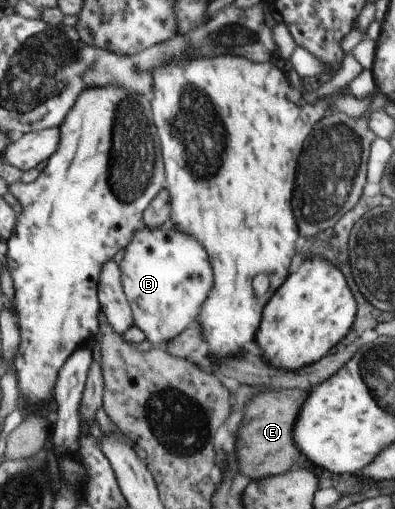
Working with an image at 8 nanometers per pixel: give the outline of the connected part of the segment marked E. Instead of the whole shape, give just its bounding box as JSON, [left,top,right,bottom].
[233,389,308,480]

